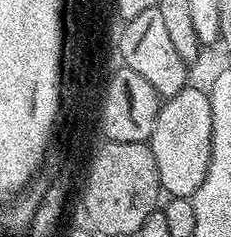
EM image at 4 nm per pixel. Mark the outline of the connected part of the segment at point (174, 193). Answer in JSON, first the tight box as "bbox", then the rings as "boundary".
{"bbox":[148,85,212,197],"boundary":[[[187,85],[184,89],[180,89],[180,93],[165,100],[158,108],[156,125],[152,125],[148,142],[152,149],[152,157],[156,157],[156,173],[162,182],[163,192],[170,197],[194,196],[208,173],[212,157],[212,105],[209,94],[203,88],[201,91],[194,85]]]}

